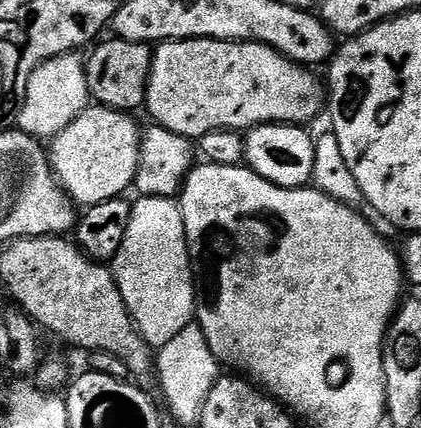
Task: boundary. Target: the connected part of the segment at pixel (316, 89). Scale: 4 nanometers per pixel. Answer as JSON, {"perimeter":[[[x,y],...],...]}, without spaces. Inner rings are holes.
{"perimeter":[[[182,39],[172,43],[161,43],[154,48],[151,57],[151,75],[147,79],[147,96],[145,98],[145,111],[152,115],[154,122],[160,127],[169,129],[181,137],[198,141],[202,135],[210,131],[238,131],[246,132],[252,127],[261,127],[265,123],[289,123],[292,125],[310,124],[310,119],[315,119],[325,107],[325,91],[319,83],[310,75],[306,66],[292,63],[272,47],[265,46],[264,43],[230,43],[220,39]]]}

